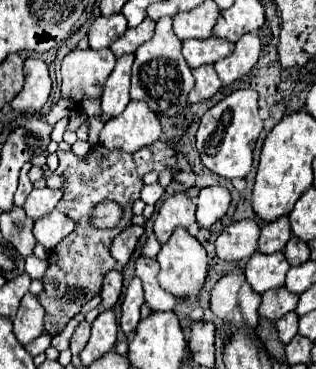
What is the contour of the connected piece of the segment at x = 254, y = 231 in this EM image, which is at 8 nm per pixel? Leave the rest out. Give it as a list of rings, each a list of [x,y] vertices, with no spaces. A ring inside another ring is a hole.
[[[252,218],[232,222],[222,230],[222,234],[216,238],[216,254],[222,260],[248,260],[258,250],[258,238],[260,238],[260,224]]]

